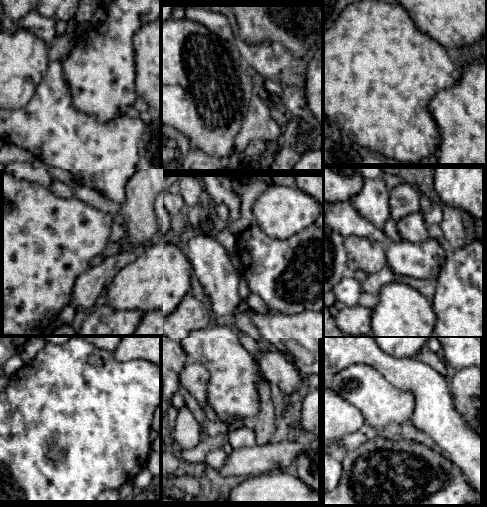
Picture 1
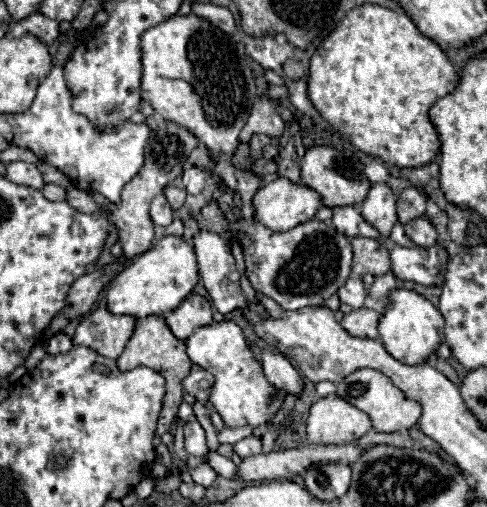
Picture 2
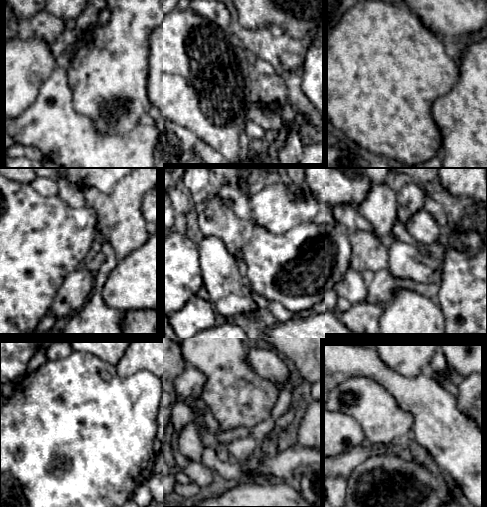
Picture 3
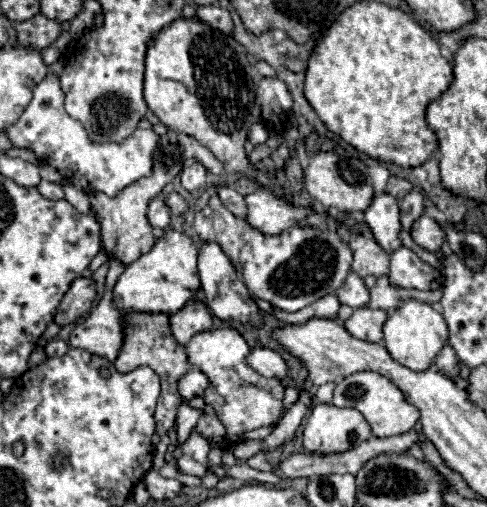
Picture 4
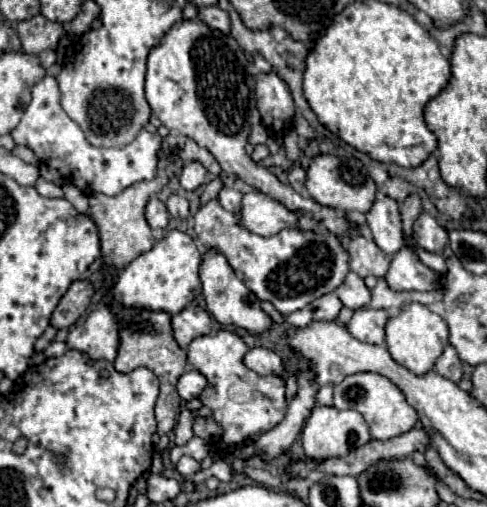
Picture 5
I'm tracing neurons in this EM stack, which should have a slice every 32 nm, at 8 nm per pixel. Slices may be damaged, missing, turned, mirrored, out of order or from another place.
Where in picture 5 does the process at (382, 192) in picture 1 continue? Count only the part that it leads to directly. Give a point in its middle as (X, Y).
(385, 219)

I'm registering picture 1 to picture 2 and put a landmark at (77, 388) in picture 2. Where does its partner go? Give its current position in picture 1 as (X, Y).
(74, 380)

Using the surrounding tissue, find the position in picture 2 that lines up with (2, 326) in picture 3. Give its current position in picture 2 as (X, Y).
(9, 331)

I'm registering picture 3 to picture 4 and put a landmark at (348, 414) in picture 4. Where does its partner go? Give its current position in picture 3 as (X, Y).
(341, 421)

